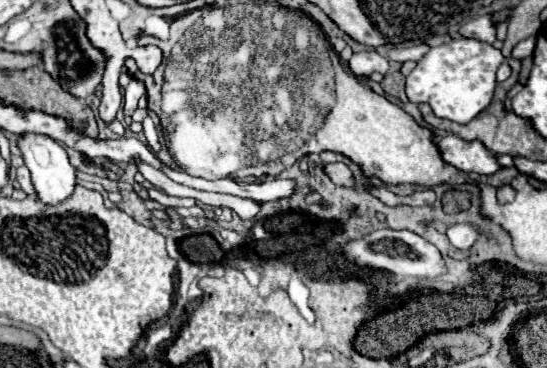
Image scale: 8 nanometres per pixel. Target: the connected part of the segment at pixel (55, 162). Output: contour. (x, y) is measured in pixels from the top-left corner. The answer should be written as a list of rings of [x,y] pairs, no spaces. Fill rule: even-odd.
[[[21,136],[19,148],[21,148],[21,154],[25,158],[25,166],[31,172],[31,182],[35,186],[35,194],[37,194],[39,202],[55,206],[73,194],[73,190],[75,190],[75,168],[71,166],[65,148],[59,142],[51,140],[49,136]]]

